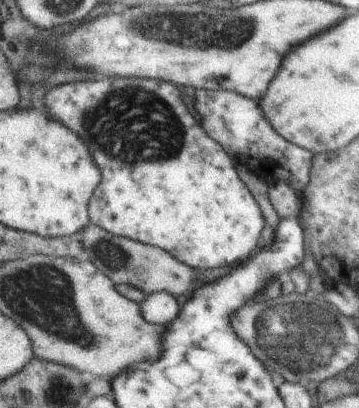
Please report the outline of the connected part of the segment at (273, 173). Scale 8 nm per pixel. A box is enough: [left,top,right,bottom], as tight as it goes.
[194,89,314,192]

